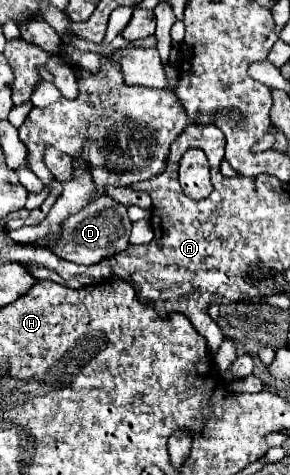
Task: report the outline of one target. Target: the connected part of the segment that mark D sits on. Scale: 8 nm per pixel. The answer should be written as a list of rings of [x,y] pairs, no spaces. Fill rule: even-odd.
[[[98,196],[90,206],[86,206],[82,212],[78,212],[76,216],[68,218],[68,222],[64,222],[62,242],[56,244],[52,252],[60,254],[62,258],[70,262],[90,266],[90,264],[96,264],[104,258],[112,258],[114,254],[126,250],[130,230],[132,230],[132,222],[124,206],[108,196]]]

